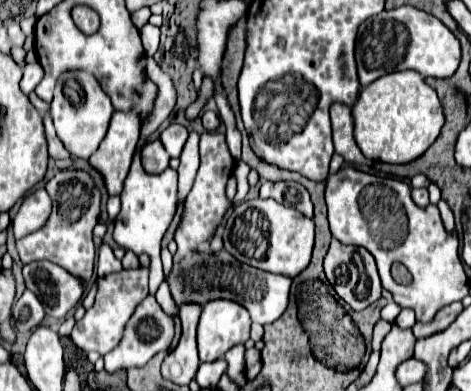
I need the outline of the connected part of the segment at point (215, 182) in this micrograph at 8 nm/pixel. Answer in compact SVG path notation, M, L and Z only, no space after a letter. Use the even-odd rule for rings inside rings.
M204 132L200 136L200 170L196 174L196 182L184 202L184 212L180 218L180 224L174 232L174 240L178 244L178 252L174 254L174 262L180 262L188 254L194 254L200 250L204 242L210 242L216 228L222 224L228 208L232 208L232 200L226 198L226 182L232 176L236 168L236 160L232 158L226 136L220 132Z

